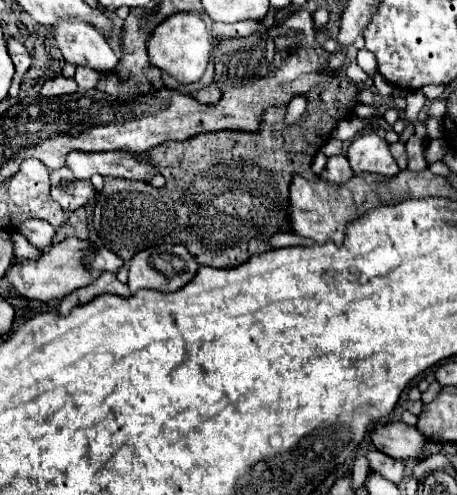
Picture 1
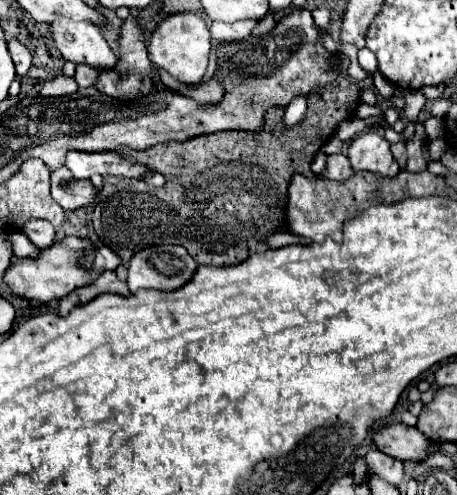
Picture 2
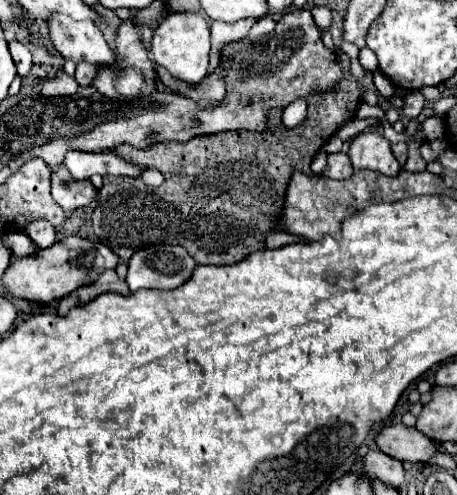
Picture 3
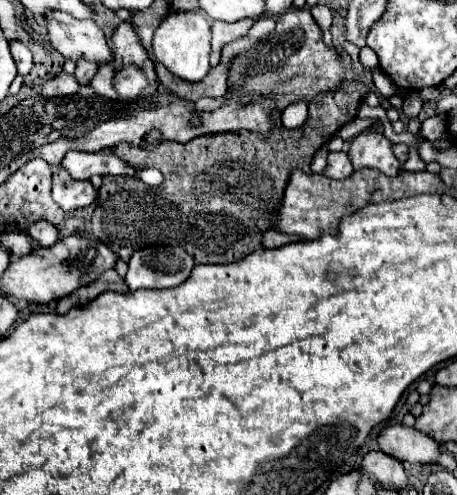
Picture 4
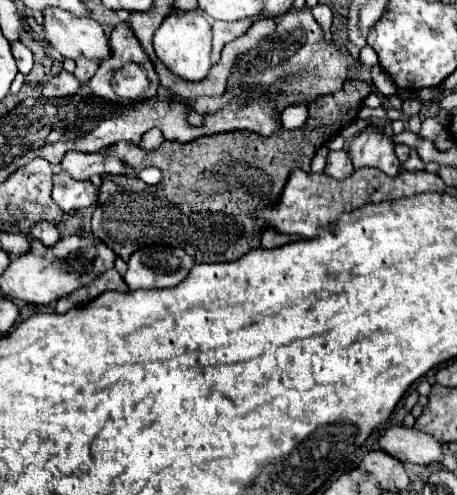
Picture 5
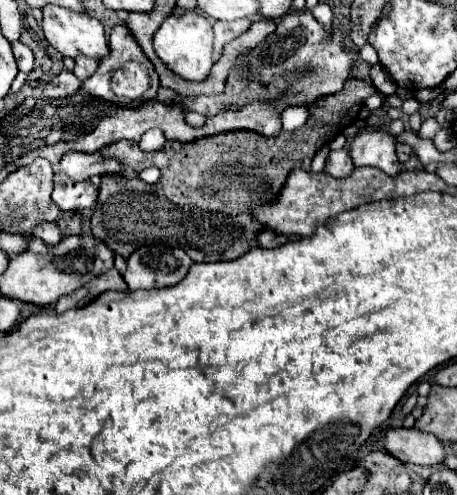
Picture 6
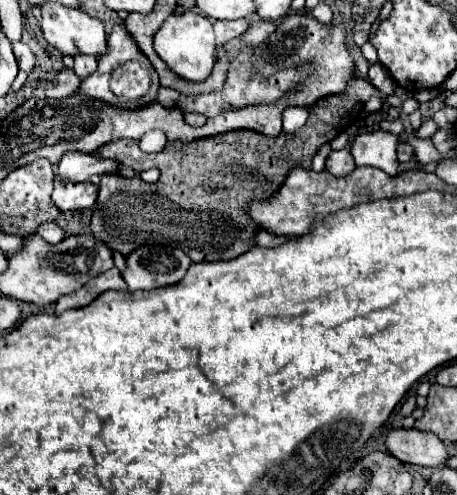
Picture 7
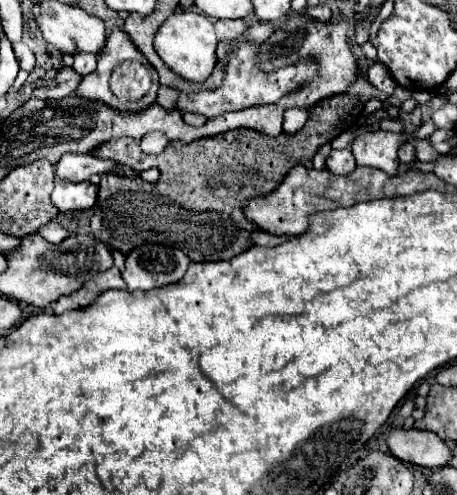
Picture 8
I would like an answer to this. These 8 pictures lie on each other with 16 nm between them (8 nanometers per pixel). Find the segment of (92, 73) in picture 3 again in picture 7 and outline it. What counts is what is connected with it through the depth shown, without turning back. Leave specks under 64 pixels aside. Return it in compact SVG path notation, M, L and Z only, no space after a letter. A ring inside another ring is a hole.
M76 56L74 60L76 60L74 72L76 72L76 76L80 76L80 80L84 80L84 78L90 76L92 72L96 72L98 62L94 60L94 56Z

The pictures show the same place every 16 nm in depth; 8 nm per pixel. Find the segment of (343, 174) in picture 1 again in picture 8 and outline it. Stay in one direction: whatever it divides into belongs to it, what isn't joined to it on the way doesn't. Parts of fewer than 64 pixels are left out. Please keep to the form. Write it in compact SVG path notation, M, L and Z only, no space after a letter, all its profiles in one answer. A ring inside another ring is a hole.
M348 148L346 150L332 150L326 160L326 168L336 176L346 176L356 168L356 162L352 160L352 152Z

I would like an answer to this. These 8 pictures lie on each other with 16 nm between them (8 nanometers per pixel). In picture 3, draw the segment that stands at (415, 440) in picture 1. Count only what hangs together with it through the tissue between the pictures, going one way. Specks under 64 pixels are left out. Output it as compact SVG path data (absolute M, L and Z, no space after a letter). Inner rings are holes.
M392 424L382 428L376 434L378 448L402 462L428 462L432 456L438 454L438 444L424 436L416 428L408 428L404 424Z

